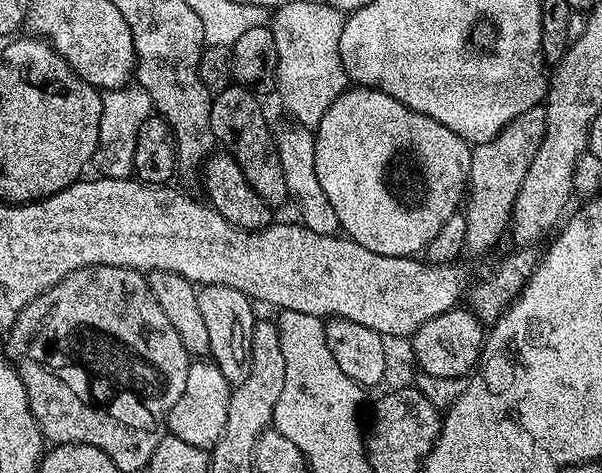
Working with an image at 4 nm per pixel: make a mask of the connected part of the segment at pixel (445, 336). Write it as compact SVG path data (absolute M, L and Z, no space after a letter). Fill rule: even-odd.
M457 305L451 311L438 313L438 317L430 317L430 321L426 321L426 325L419 327L411 336L412 355L421 372L440 378L463 379L477 366L486 338L486 327L473 310L463 311L462 308Z

